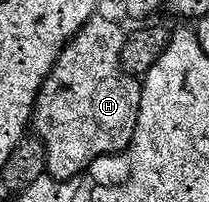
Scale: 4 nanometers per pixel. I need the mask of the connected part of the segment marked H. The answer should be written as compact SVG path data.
M103 17L90 18L68 42L35 97L33 130L47 149L47 174L58 182L68 182L83 174L98 158L128 150L137 128L143 87L138 77L123 72L121 52L125 48L125 30L113 19Z

